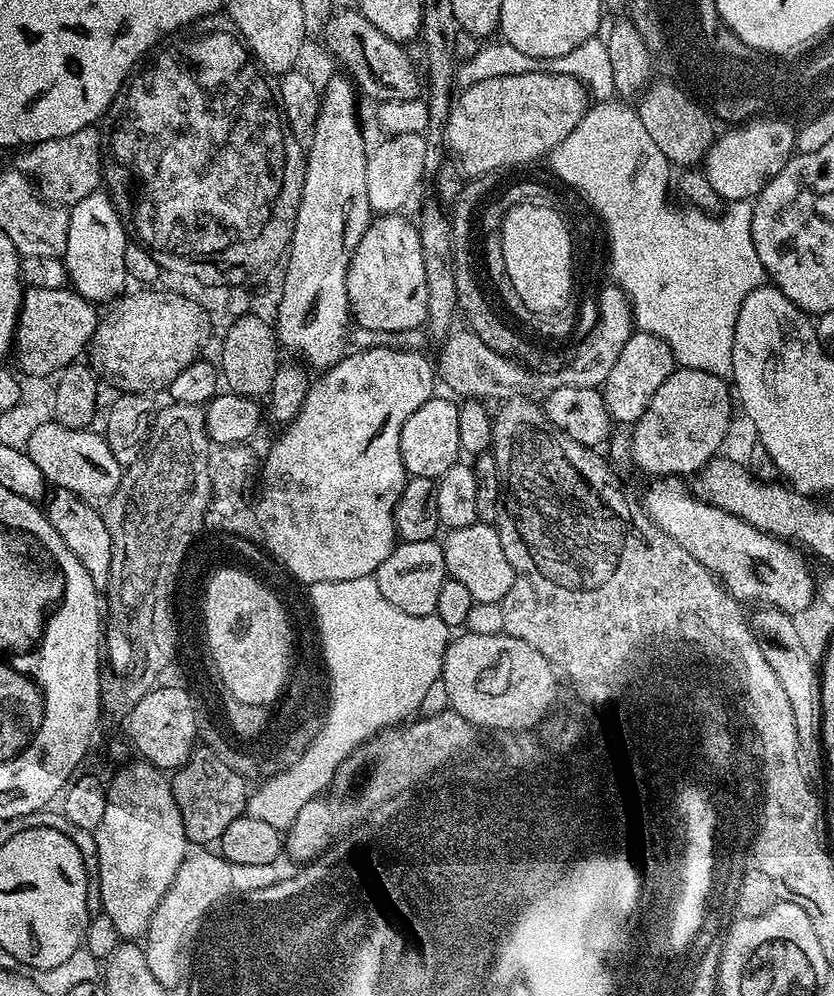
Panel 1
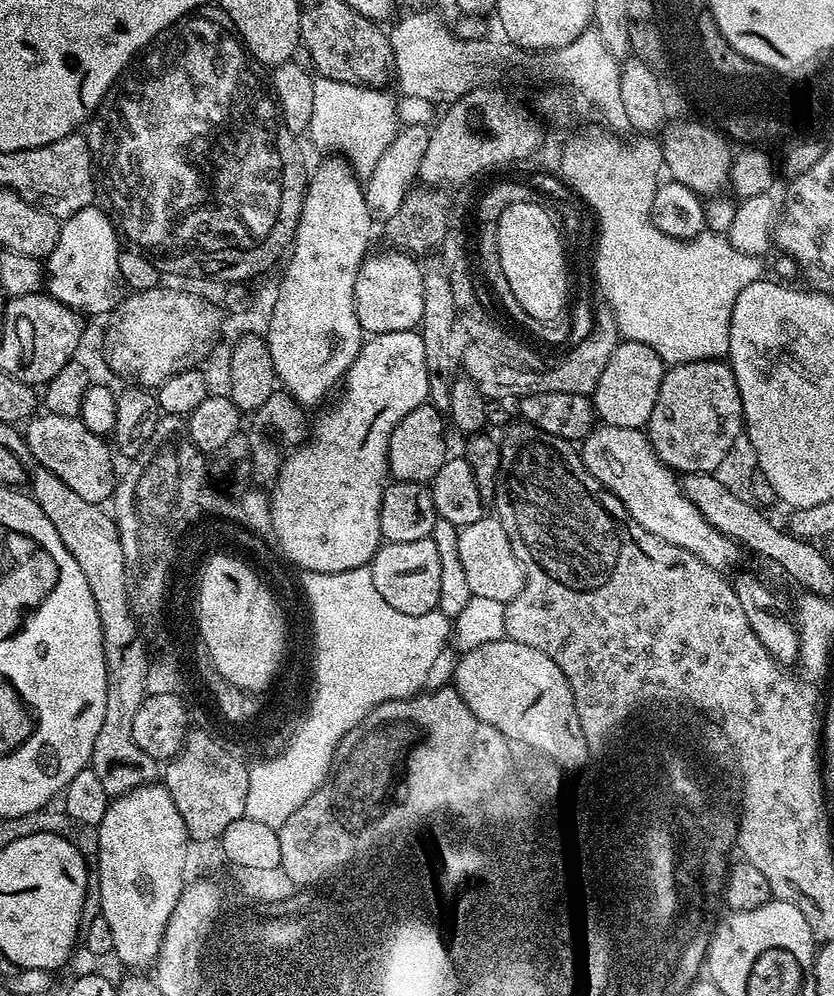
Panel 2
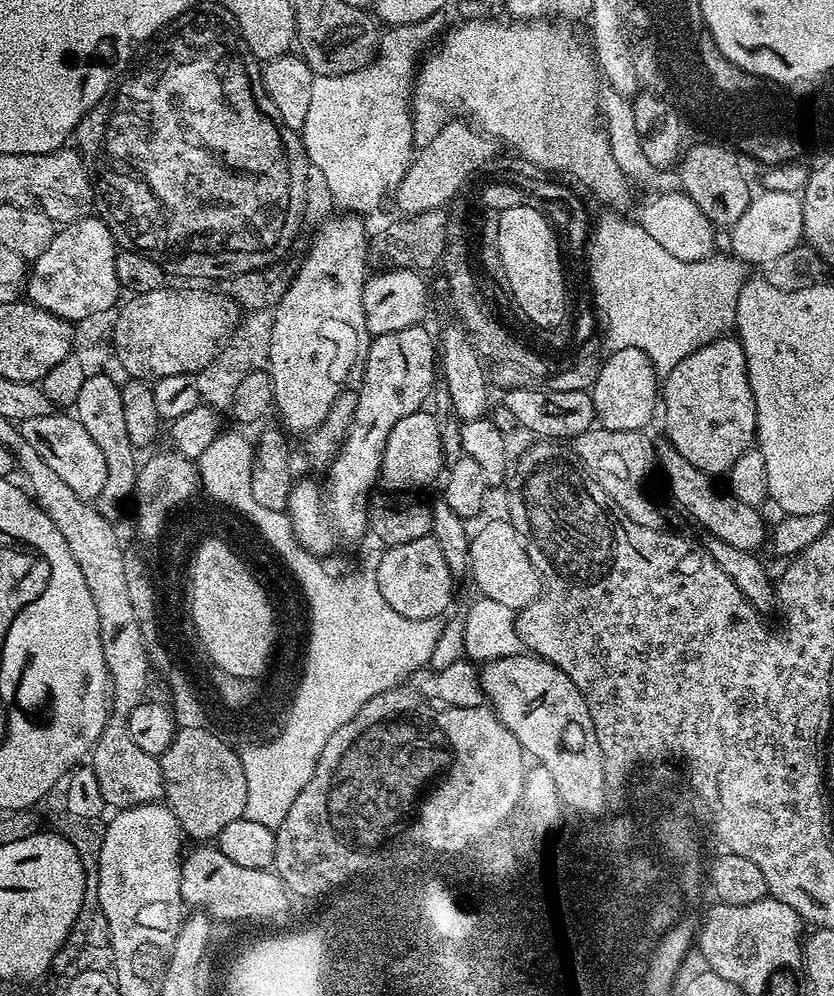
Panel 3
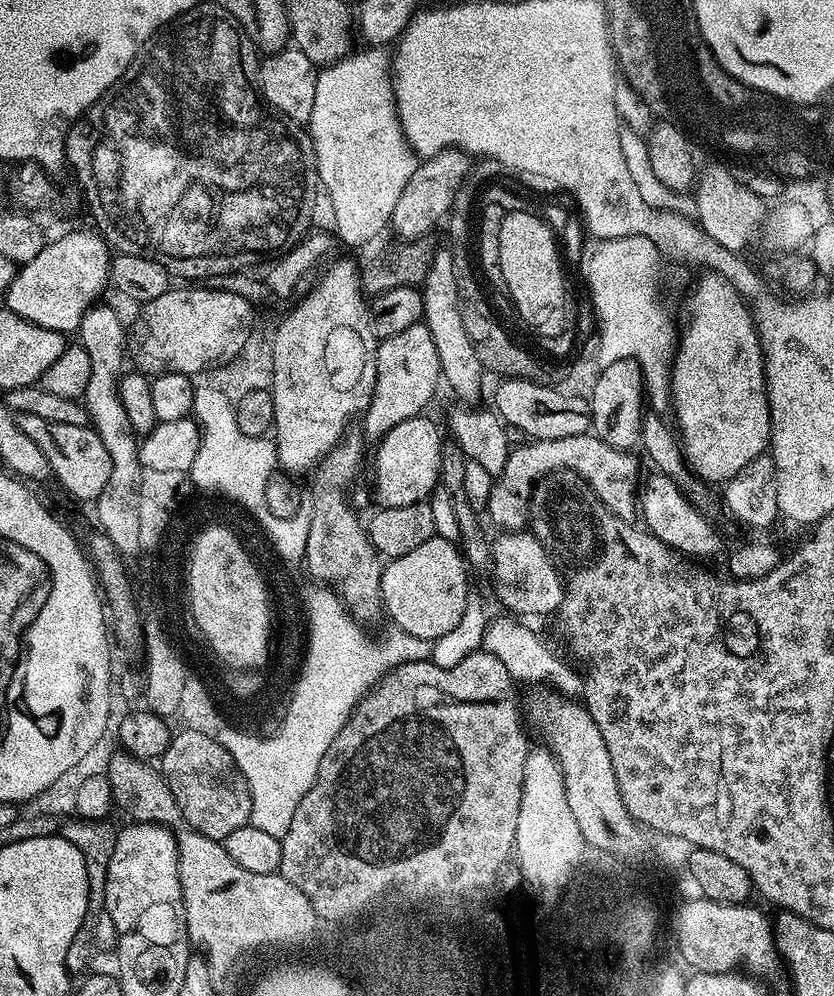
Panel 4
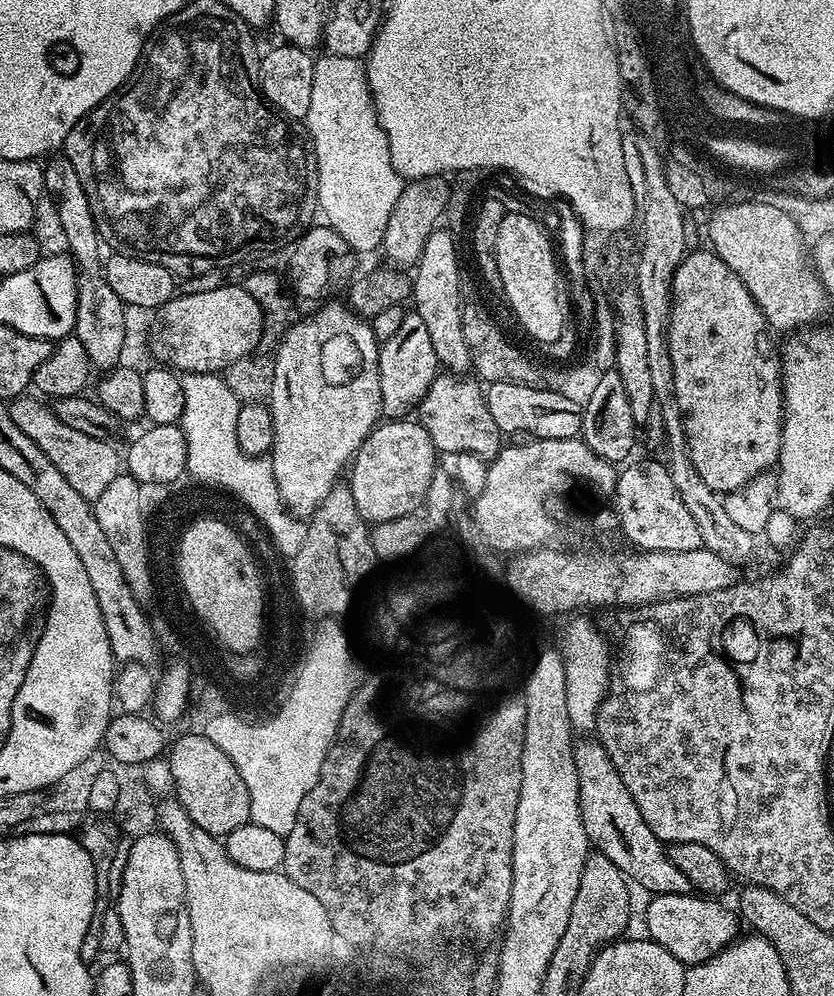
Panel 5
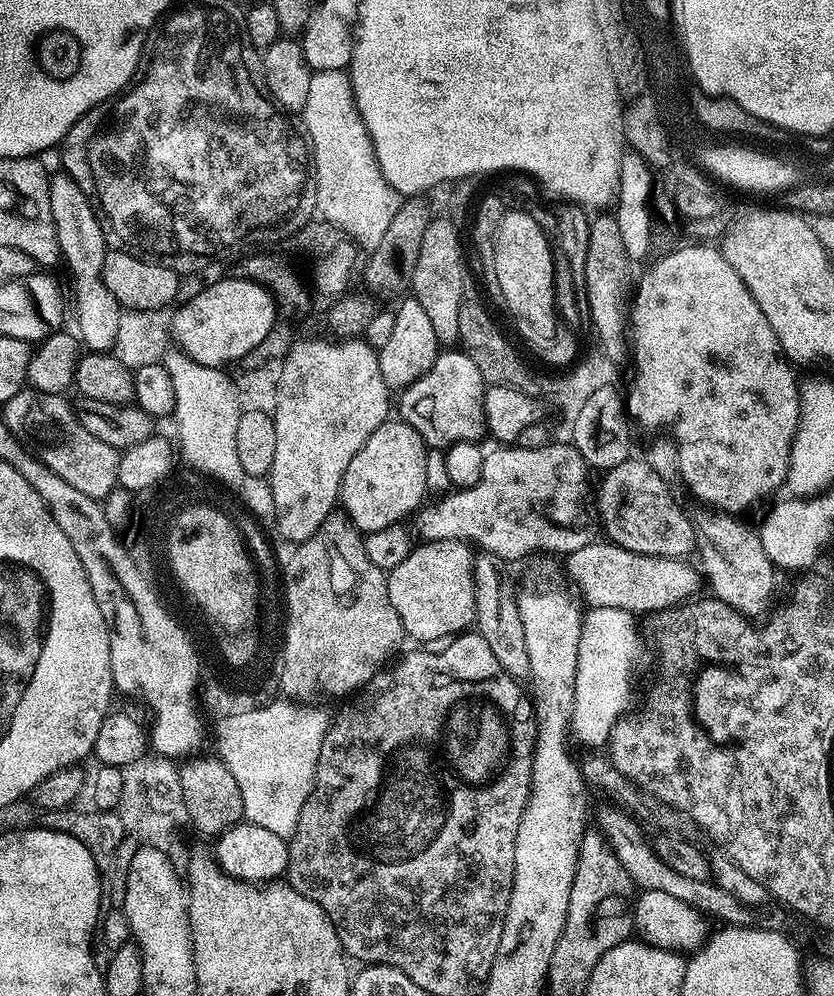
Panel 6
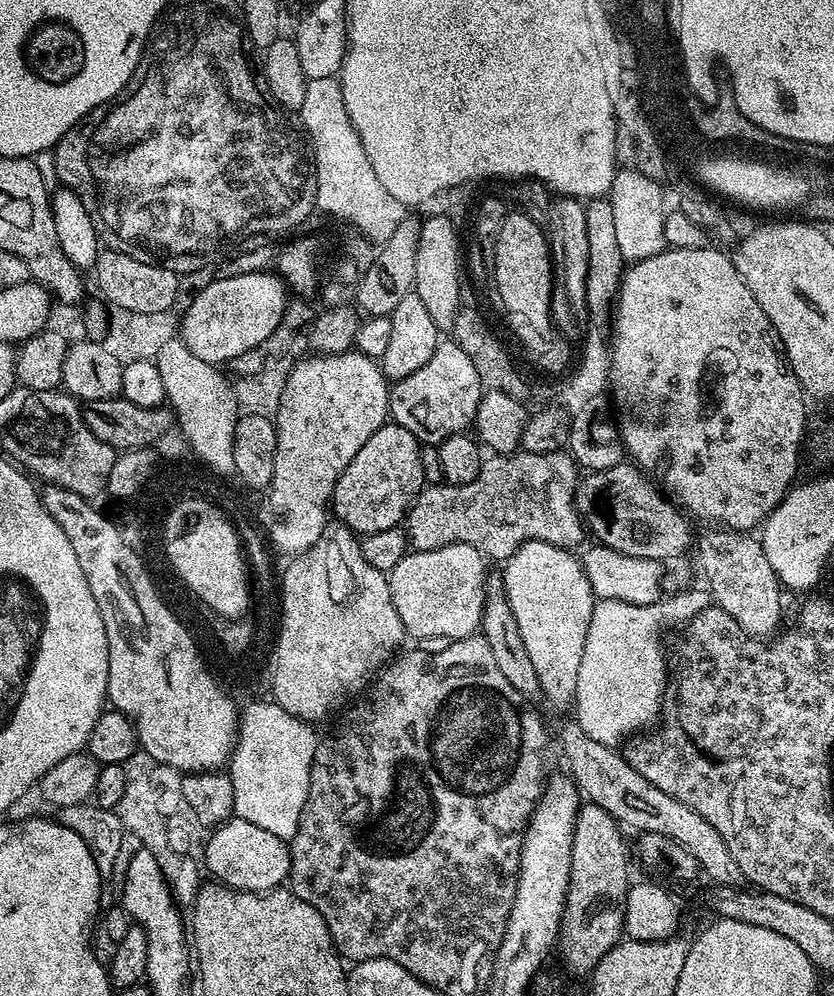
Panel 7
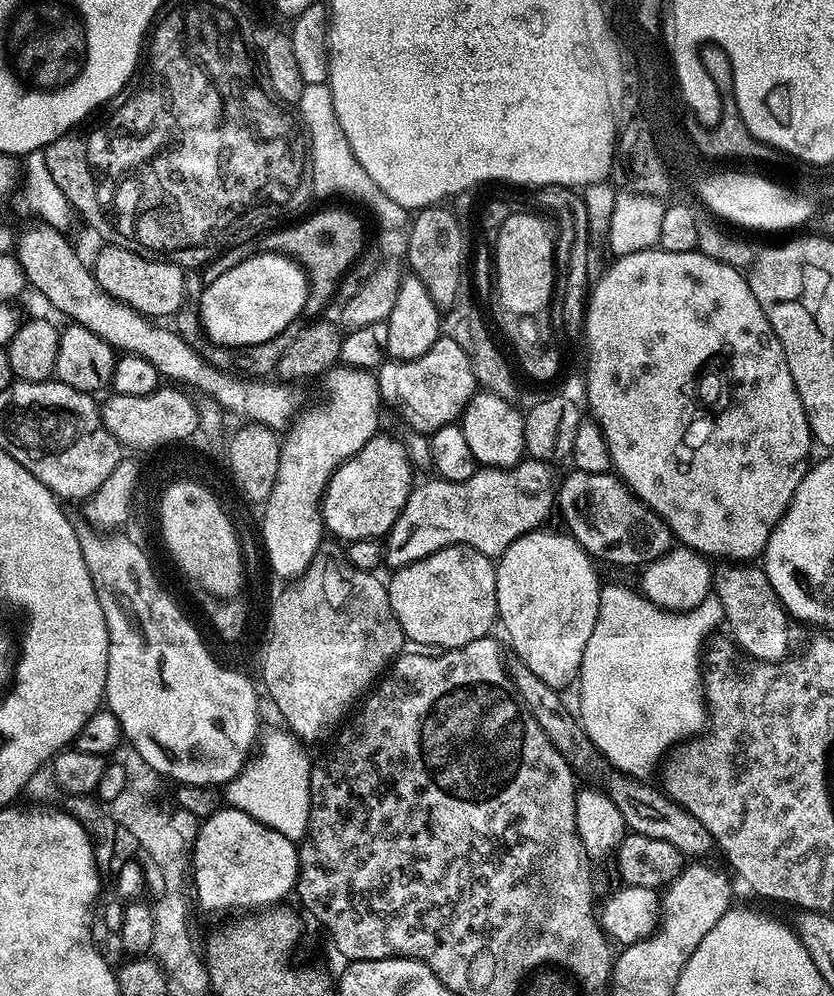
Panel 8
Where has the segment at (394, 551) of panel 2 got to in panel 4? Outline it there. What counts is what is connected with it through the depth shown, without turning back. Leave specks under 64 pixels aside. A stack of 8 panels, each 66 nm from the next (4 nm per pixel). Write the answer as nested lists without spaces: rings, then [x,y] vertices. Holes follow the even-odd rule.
[[[431,536],[410,550],[410,554],[393,556],[380,574],[380,599],[383,611],[395,627],[414,638],[433,642],[458,626],[466,609],[470,585],[469,569],[461,549],[440,536]]]

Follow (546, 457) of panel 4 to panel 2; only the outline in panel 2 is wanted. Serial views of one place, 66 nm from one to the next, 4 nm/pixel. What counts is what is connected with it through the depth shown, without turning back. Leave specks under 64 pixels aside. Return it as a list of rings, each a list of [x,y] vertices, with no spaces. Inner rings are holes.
[[[601,423],[593,427],[578,448],[586,470],[603,488],[613,492],[626,510],[642,526],[662,542],[690,550],[706,566],[725,570],[742,554],[740,544],[710,524],[681,488],[677,473],[658,458],[648,440],[647,431],[630,426],[610,426]]]

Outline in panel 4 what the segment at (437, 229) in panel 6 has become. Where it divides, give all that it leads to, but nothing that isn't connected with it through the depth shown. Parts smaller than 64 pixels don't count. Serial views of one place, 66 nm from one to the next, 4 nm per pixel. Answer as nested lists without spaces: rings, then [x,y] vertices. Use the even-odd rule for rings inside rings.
[[[440,246],[433,251],[430,270],[422,285],[424,297],[424,315],[422,322],[430,330],[430,338],[434,338],[434,350],[438,350],[440,375],[443,383],[457,396],[460,402],[476,402],[480,391],[484,388],[486,373],[478,362],[478,354],[474,354],[474,346],[470,343],[470,334],[466,334],[466,326],[462,326],[462,281],[454,274],[453,262],[445,255],[445,247]]]

